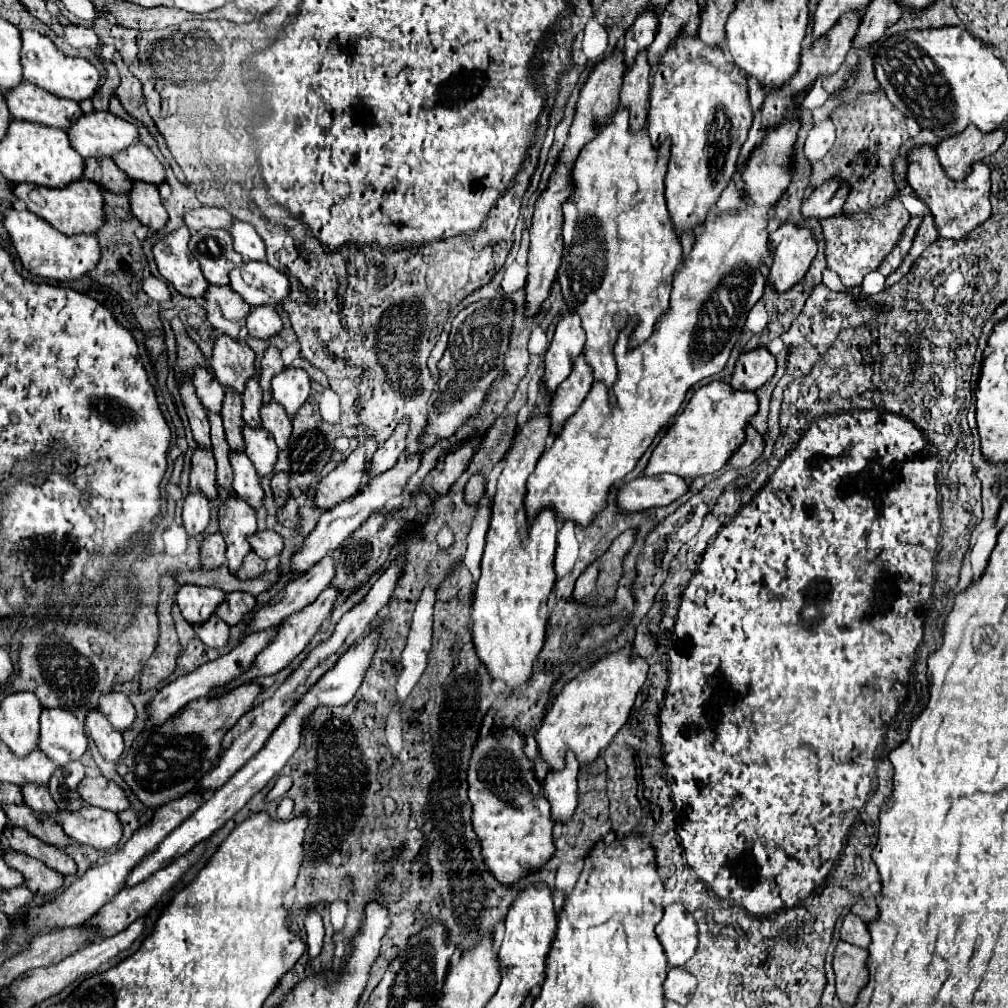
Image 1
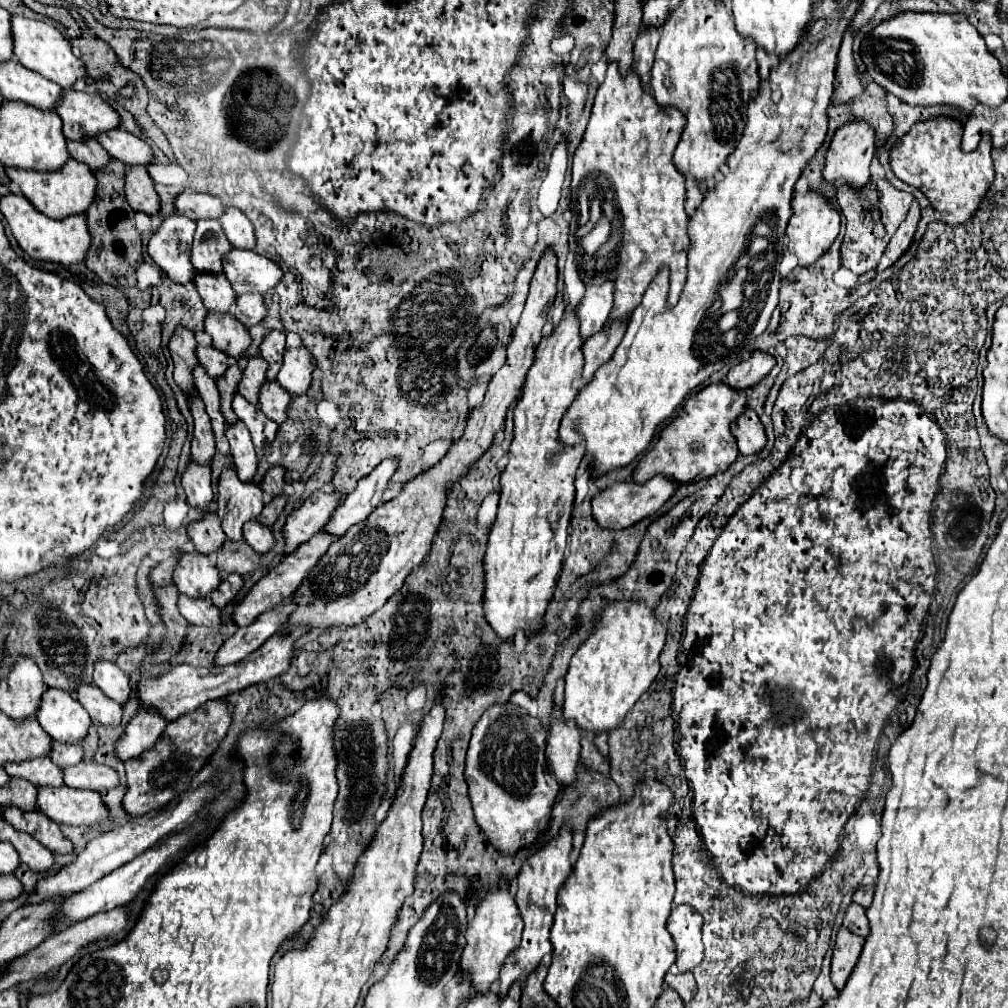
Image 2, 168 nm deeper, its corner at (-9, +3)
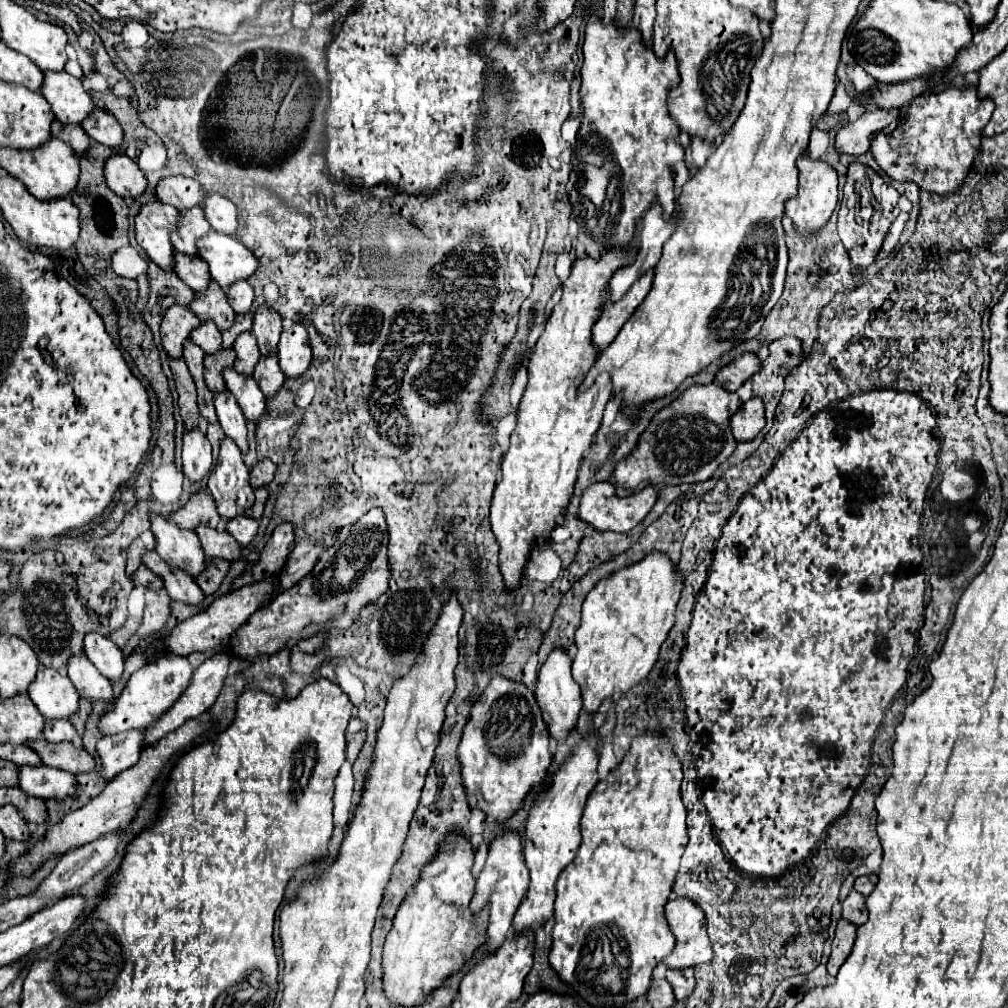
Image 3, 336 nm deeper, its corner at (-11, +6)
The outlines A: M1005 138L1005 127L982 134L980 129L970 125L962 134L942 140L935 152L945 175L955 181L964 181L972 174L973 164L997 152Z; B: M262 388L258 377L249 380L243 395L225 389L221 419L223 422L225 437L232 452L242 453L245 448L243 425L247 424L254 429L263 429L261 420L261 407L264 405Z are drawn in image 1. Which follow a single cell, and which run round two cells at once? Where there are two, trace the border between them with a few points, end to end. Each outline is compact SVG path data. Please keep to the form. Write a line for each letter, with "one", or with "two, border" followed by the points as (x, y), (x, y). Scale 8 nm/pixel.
A: one
B: two, border (242, 395), (242, 420), (244, 423)

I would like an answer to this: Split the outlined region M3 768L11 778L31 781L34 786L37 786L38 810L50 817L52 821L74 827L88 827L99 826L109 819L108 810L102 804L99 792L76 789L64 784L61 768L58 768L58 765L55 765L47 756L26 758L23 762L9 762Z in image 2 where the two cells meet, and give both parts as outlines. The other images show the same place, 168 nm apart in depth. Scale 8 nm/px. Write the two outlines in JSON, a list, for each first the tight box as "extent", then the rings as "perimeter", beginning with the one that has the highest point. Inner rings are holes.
[{"extent":[3,758,64,787],"perimeter":[[[26,758],[23,762],[9,762],[3,766],[11,778],[31,781],[34,786],[58,787],[64,785],[61,768],[48,758]]]},{"extent":[36,784,109,826],"perimeter":[[[66,784],[58,787],[38,785],[36,803],[38,810],[59,824],[99,826],[109,819],[99,792]]]}]

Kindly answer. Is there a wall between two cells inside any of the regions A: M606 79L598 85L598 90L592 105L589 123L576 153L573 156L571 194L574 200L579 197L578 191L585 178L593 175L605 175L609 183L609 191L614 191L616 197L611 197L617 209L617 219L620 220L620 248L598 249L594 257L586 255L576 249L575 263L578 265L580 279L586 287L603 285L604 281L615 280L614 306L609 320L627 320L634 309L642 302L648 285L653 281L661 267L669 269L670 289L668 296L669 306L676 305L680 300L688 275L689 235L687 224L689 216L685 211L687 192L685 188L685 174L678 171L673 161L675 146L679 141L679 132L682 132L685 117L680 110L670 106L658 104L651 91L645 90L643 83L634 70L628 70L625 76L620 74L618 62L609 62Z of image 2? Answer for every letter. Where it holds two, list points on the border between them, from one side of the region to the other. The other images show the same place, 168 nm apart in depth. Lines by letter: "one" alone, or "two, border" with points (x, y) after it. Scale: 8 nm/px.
A: one

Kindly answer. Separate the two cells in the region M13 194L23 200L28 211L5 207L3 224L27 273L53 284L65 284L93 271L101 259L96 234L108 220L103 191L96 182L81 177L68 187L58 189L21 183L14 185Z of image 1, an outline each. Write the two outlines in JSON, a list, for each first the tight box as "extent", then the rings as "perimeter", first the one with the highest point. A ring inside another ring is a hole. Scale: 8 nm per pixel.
[{"extent":[13,177,108,236],"perimeter":[[[81,177],[81,180],[69,184],[66,188],[58,189],[38,187],[35,184],[16,184],[13,194],[16,198],[23,200],[28,211],[37,214],[39,218],[51,224],[64,236],[96,236],[108,220],[102,188],[96,182],[85,177]]]},{"extent":[3,206,101,284],"perimeter":[[[12,206],[5,207],[3,224],[26,272],[53,284],[80,280],[93,271],[101,259],[101,245],[96,236],[64,236],[31,211],[19,212]]]}]

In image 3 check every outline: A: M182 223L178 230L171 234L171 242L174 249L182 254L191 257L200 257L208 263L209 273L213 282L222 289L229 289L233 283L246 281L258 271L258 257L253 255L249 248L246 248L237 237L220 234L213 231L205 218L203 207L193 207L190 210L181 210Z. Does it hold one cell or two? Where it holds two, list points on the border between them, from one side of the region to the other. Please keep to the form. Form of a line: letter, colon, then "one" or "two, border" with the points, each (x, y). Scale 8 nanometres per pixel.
A: two, border (212, 231), (205, 234), (196, 243), (200, 256)

